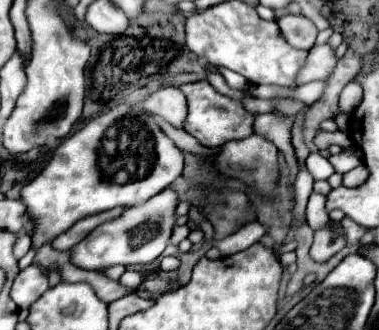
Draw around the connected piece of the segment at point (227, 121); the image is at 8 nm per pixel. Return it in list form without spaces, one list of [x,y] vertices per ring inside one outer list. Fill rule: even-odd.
[[[197,81],[197,83],[189,83],[189,85],[181,85],[179,89],[187,97],[187,117],[185,117],[183,129],[187,133],[191,133],[201,145],[221,147],[227,141],[243,139],[243,137],[249,137],[253,133],[255,115],[245,111],[239,101],[235,101],[231,97],[225,97],[219,91],[215,91],[209,85],[209,81]]]

